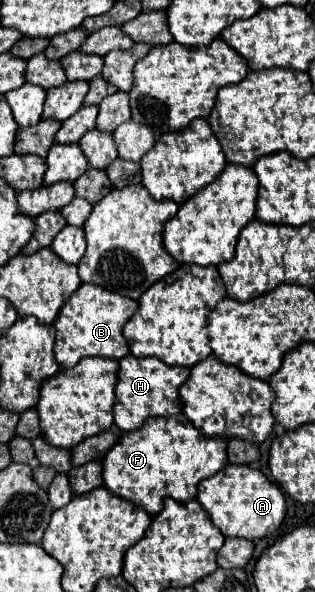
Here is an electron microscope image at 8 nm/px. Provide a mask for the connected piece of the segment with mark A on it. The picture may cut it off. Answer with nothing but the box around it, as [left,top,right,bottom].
[196,463,286,541]

